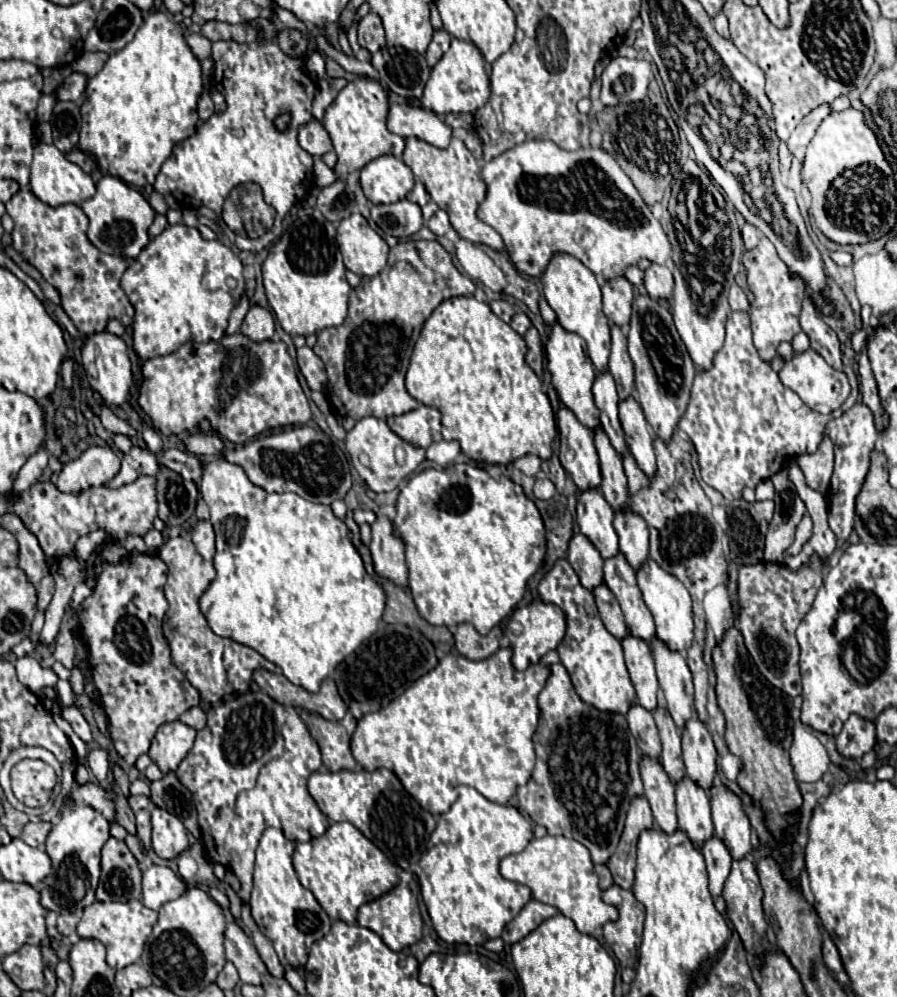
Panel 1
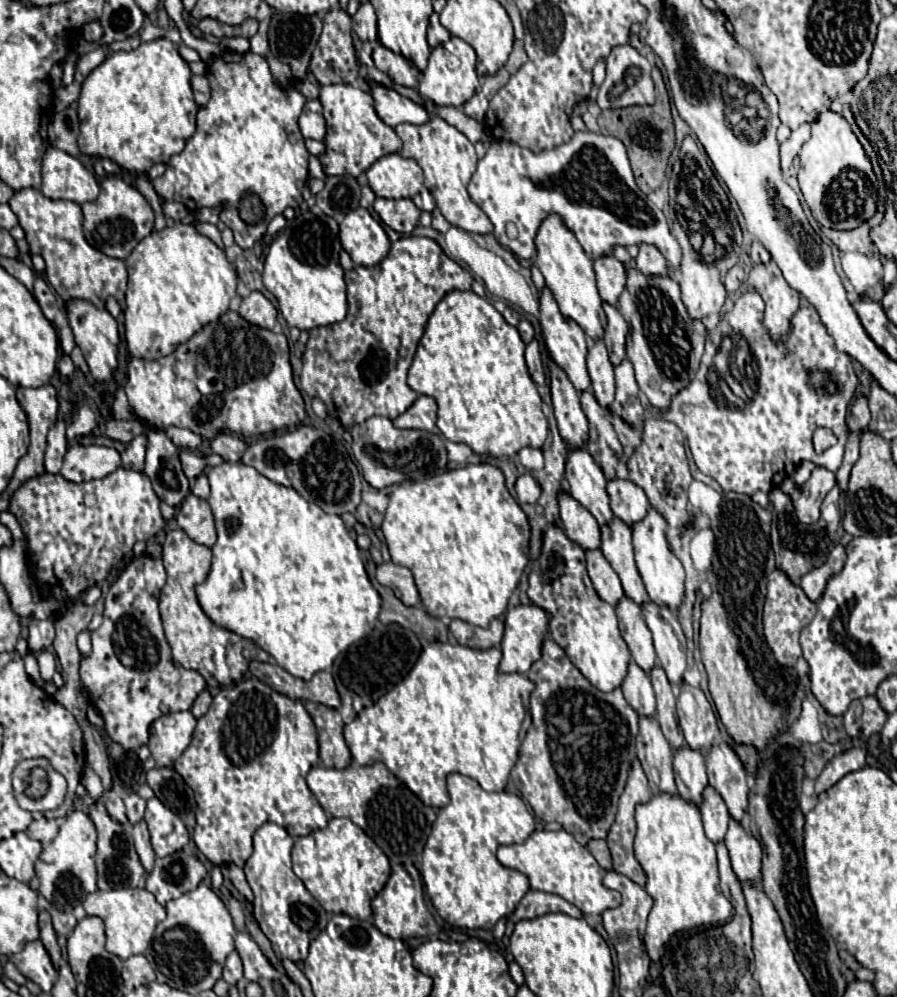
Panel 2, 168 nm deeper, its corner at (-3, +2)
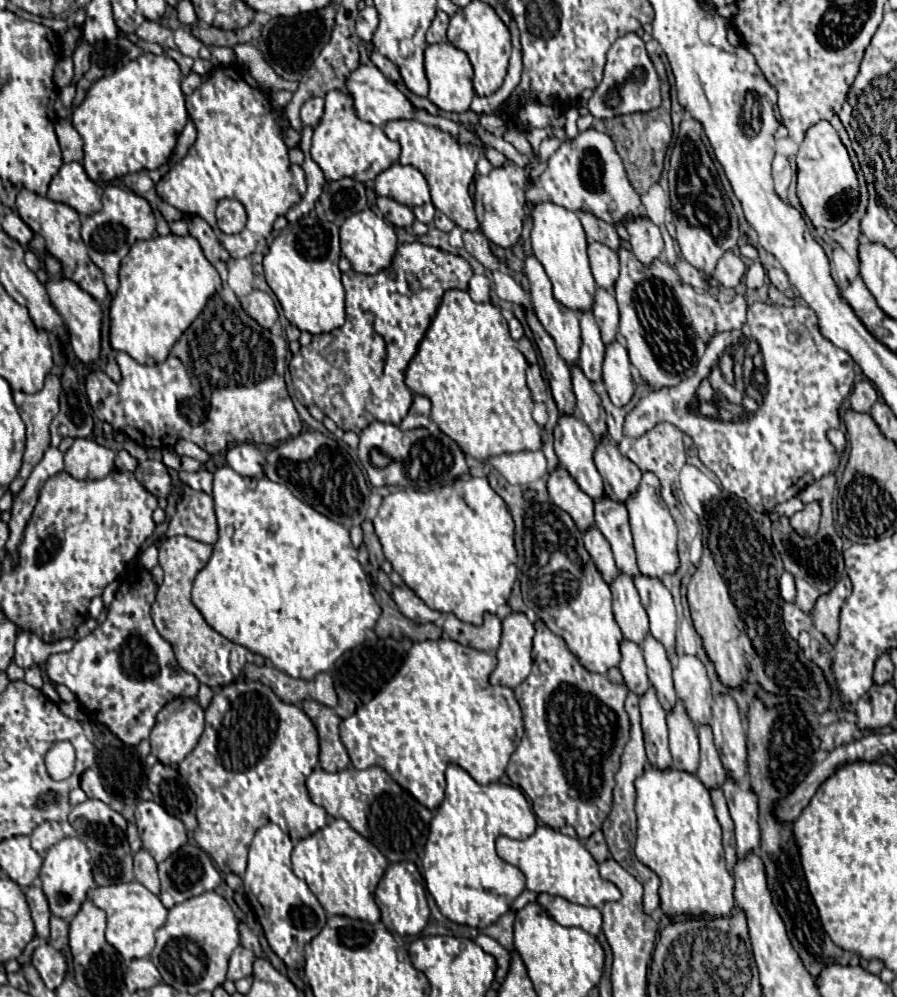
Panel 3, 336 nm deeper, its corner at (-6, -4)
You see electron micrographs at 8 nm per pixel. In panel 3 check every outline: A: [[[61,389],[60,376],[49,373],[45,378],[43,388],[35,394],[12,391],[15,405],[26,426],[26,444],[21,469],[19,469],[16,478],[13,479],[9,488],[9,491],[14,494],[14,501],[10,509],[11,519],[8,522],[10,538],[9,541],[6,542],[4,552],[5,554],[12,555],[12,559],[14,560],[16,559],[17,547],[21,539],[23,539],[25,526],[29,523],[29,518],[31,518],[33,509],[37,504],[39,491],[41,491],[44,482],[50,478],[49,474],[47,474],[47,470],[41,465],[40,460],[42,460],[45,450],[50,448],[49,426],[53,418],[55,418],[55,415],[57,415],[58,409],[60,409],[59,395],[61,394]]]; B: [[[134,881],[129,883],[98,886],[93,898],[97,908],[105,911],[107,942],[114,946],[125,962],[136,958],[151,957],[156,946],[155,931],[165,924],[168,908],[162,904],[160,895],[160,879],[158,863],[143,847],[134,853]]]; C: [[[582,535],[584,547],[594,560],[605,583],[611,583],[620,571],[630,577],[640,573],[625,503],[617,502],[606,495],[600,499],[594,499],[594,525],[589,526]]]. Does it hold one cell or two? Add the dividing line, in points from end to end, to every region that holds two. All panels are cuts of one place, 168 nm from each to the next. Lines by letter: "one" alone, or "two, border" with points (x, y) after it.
A: two, border (40, 463), (30, 472), (24, 482), (24, 486), (14, 495)
B: two, border (134, 881), (139, 881), (157, 895)
C: two, border (594, 525), (608, 542), (614, 563), (620, 570)

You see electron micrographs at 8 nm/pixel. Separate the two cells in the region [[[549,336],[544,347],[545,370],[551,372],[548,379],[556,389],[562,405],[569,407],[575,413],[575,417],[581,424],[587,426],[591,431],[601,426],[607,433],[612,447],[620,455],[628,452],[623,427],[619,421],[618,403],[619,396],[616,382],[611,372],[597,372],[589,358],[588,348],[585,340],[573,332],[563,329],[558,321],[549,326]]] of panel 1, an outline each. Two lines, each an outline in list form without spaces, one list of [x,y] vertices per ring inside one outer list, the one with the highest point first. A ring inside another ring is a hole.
[[[558,321],[549,326],[549,336],[544,347],[545,370],[551,372],[548,379],[556,389],[562,405],[569,407],[581,424],[591,431],[600,426],[599,410],[595,405],[592,391],[593,382],[597,373],[595,366],[589,358],[585,340],[573,332],[563,329]]]
[[[597,372],[592,386],[594,402],[599,410],[600,426],[607,433],[612,447],[620,455],[628,452],[623,427],[619,421],[619,396],[611,372]]]

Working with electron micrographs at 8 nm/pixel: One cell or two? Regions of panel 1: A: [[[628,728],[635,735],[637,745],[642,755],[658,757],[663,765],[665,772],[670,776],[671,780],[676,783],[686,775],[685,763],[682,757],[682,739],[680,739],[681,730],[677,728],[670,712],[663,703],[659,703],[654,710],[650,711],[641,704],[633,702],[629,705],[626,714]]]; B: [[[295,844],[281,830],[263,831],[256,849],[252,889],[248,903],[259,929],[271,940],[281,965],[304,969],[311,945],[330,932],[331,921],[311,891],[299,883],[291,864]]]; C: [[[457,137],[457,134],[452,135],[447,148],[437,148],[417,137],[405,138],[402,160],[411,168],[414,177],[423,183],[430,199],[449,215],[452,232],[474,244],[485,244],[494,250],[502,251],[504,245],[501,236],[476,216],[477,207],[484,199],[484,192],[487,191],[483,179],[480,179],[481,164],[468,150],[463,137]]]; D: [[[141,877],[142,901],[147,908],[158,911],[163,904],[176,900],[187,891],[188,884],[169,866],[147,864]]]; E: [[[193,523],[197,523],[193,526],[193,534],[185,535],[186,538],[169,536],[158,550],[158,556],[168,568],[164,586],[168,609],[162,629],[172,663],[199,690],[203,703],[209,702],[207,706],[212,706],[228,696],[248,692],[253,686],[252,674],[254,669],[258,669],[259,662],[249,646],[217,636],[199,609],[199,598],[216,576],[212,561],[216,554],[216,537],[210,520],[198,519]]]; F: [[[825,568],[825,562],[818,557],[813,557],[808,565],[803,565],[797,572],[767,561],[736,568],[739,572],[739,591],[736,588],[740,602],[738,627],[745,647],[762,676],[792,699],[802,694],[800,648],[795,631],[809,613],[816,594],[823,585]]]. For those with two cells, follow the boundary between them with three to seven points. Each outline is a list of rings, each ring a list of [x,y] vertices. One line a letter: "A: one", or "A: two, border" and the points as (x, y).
A: two, border (652, 711), (652, 717), (659, 737), (659, 757)
B: one
C: one
D: one
E: two, border (188, 535), (196, 551), (204, 559), (211, 561)
F: one

